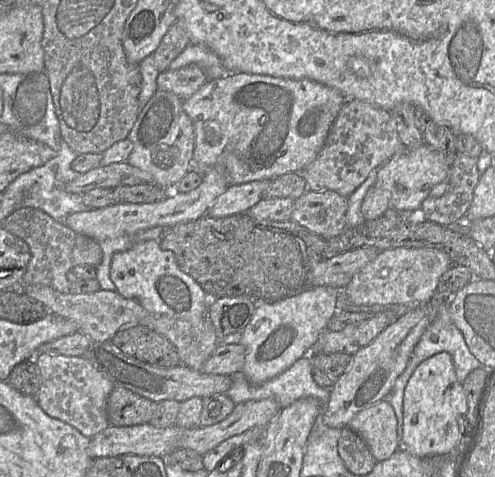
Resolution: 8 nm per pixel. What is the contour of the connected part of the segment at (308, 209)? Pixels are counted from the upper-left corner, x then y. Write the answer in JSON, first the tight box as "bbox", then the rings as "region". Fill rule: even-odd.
{"bbox":[292,191,348,239],"region":[[[307,191],[294,200],[292,221],[329,239],[347,229],[348,197],[335,191]]]}

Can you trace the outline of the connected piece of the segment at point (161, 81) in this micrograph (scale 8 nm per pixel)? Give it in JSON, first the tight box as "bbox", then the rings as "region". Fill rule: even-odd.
{"bbox":[157,64,208,101],"region":[[[190,64],[180,69],[159,73],[157,90],[167,91],[178,96],[182,101],[195,94],[208,80],[206,73],[198,65]]]}

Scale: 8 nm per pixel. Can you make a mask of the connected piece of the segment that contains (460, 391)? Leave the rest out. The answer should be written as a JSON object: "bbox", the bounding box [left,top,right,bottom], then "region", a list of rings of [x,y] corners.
{"bbox":[403,352,467,459],"region":[[[440,352],[424,360],[415,369],[404,391],[403,442],[405,450],[422,459],[435,455],[450,455],[459,446],[464,435],[464,419],[467,411],[467,397],[463,383],[457,379],[452,356],[448,352]]]}

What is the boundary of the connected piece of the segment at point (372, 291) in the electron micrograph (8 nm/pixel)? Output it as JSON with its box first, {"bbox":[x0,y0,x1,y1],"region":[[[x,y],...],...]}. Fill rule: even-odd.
{"bbox":[341,247,454,306],"region":[[[397,247],[382,250],[376,258],[358,271],[341,292],[352,306],[419,306],[436,294],[440,277],[454,262],[444,251],[433,248]]]}

